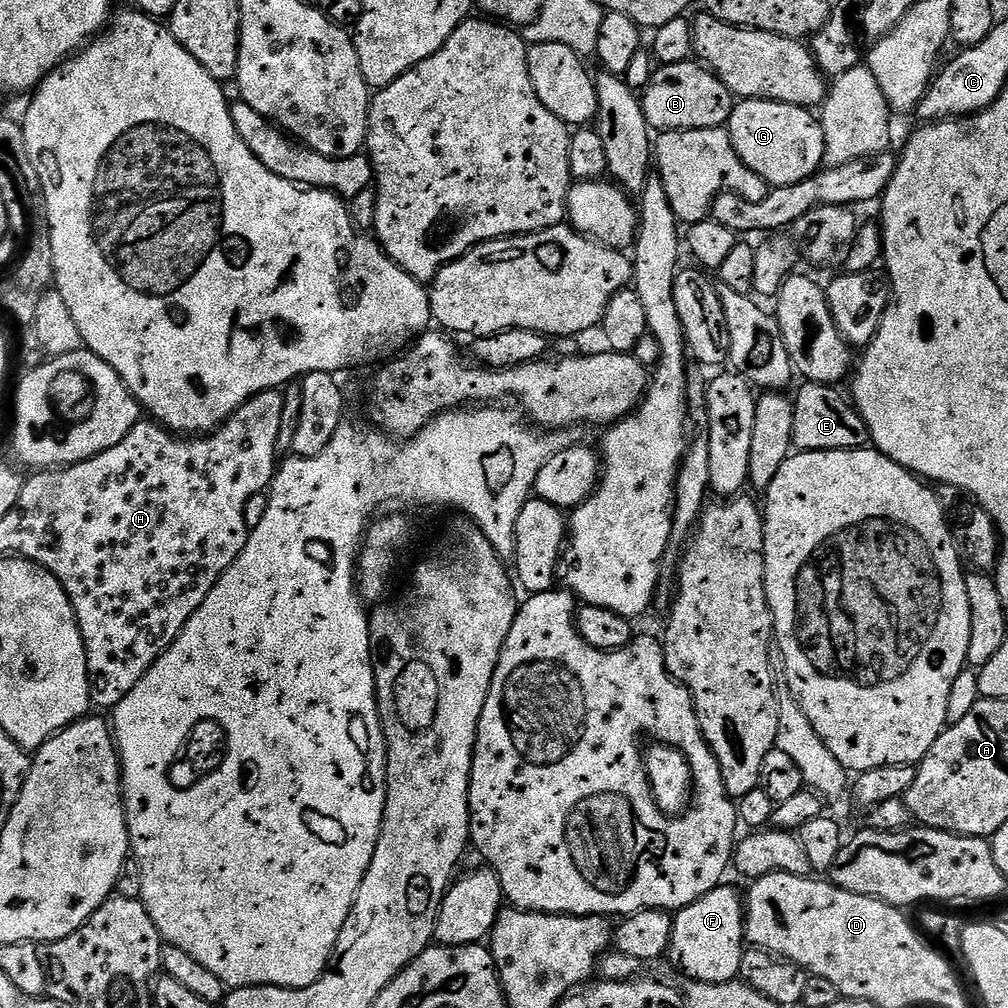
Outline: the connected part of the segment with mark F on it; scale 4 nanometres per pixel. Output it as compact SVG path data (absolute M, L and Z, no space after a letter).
M721 886L679 909L672 921L670 956L688 978L707 984L728 984L740 975L740 963L746 947L744 934L745 901L732 888Z

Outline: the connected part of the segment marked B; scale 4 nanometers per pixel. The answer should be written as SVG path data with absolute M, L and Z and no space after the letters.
M695 59L665 64L652 73L652 81L642 90L642 103L649 129L661 132L723 128L732 117L734 97L712 69Z

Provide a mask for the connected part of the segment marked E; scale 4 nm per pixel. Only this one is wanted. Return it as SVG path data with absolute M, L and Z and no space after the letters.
M801 383L800 393L794 396L794 438L793 445L802 452L833 452L834 450L850 450L862 448L869 443L868 427L860 411L847 395L839 391L839 387L830 384Z

